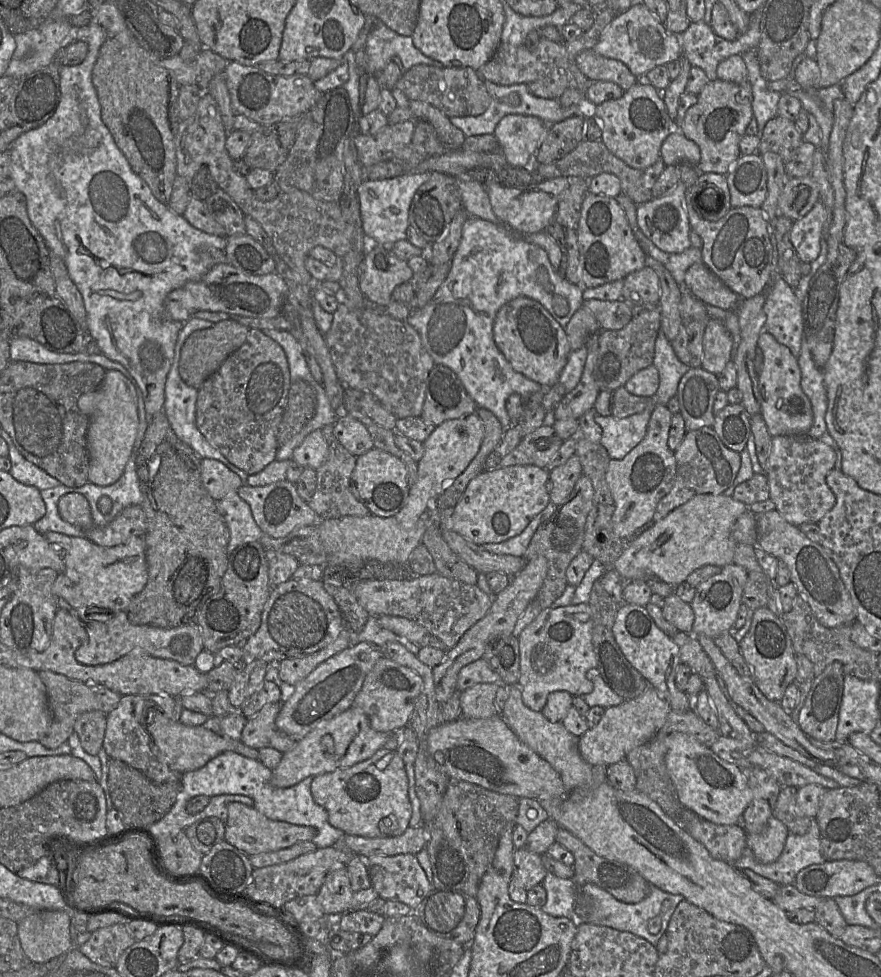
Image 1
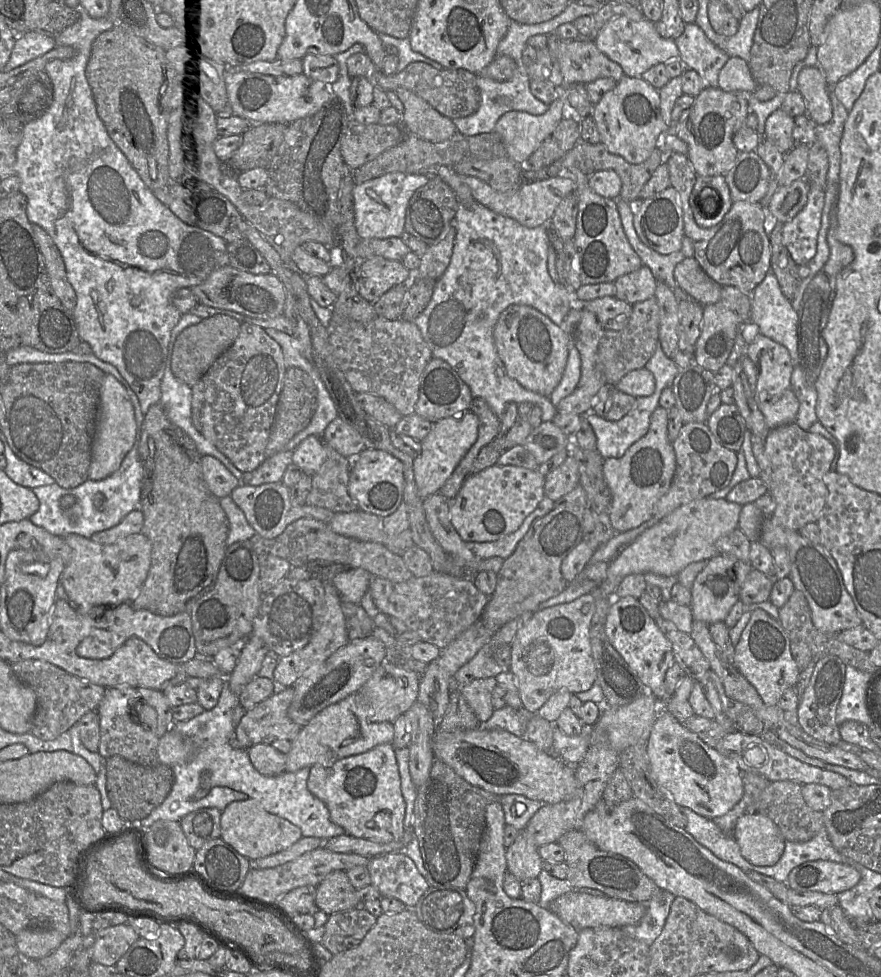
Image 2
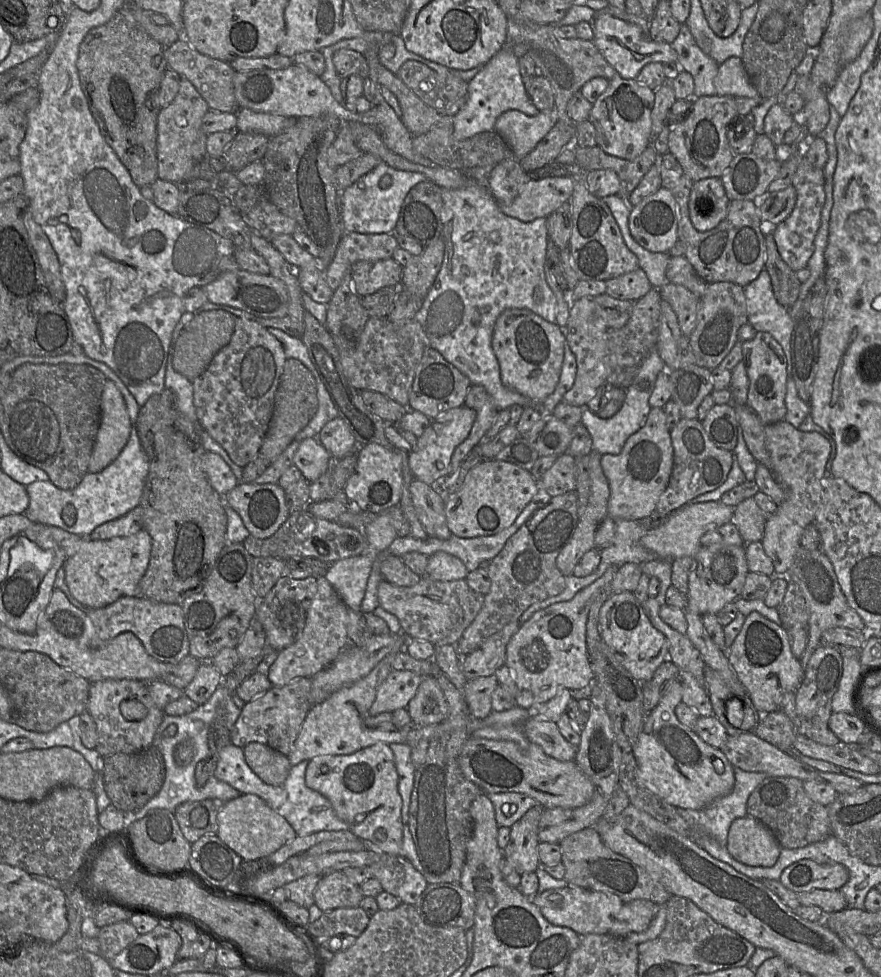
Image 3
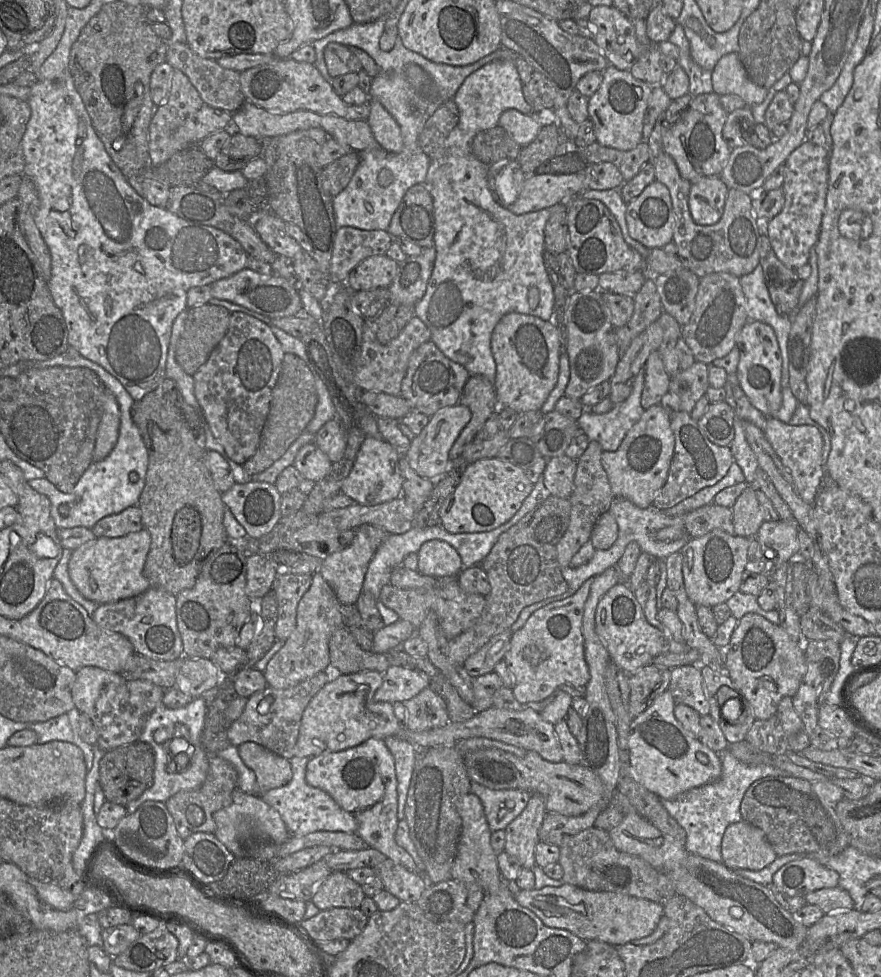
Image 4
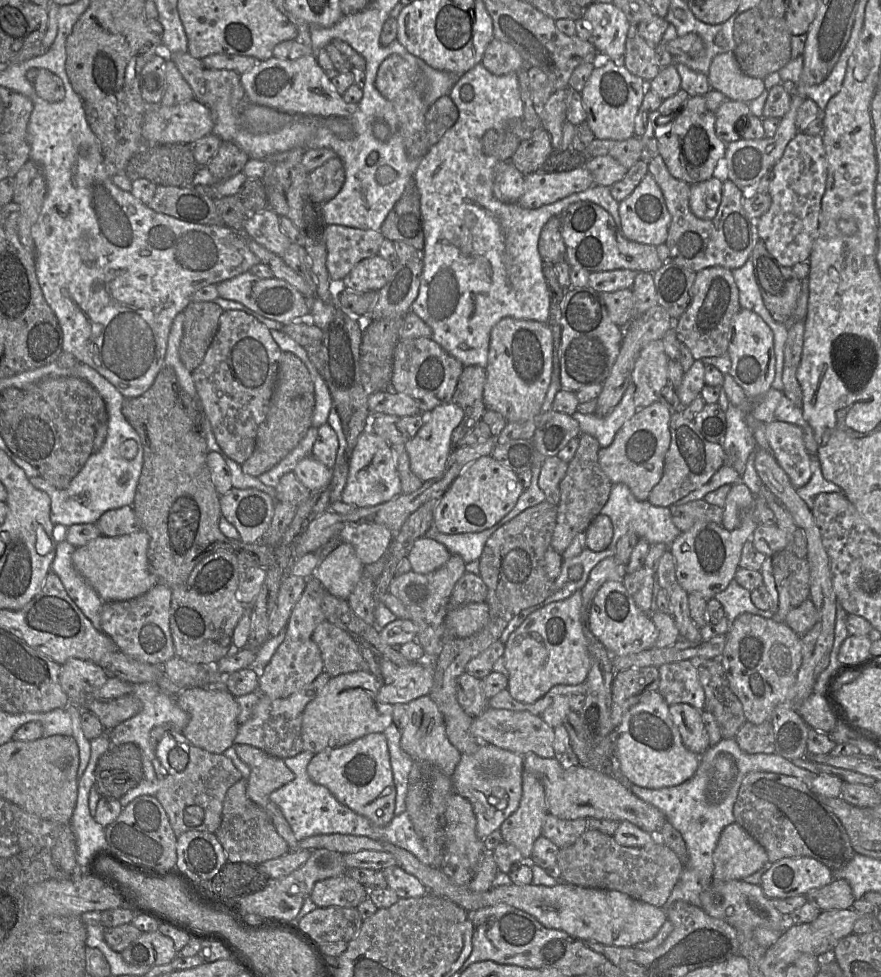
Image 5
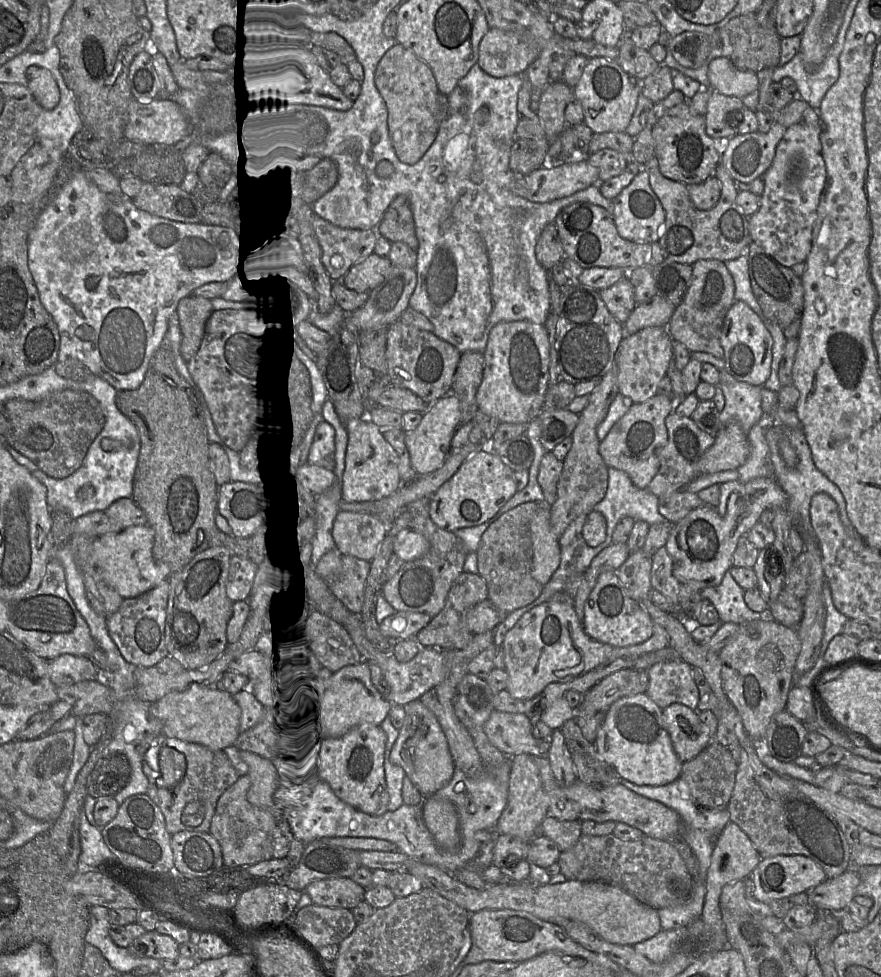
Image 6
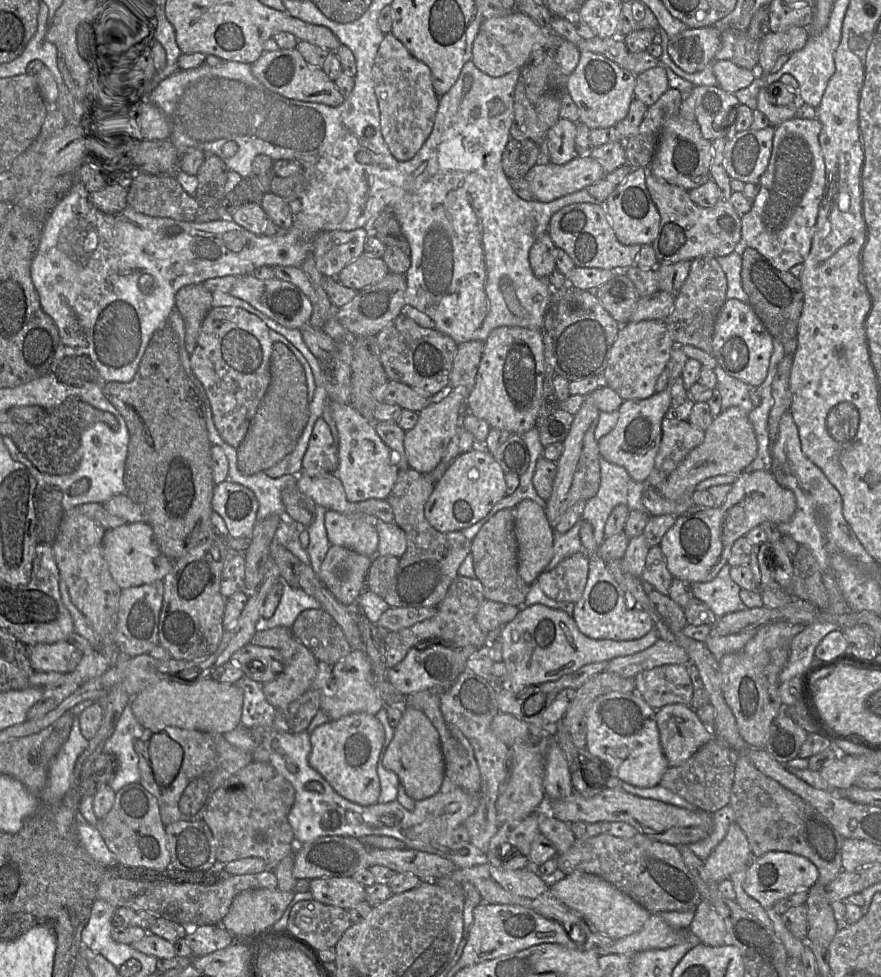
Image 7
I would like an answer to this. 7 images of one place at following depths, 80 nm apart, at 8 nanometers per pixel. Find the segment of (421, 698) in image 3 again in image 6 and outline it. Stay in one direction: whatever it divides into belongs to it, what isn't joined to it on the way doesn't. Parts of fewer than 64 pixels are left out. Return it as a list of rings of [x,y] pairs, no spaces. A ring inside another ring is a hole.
[[[420,699],[412,700],[403,707],[405,718],[391,749],[390,760],[401,766],[417,790],[424,797],[428,797],[450,781],[455,771],[455,763],[445,734],[434,713]]]

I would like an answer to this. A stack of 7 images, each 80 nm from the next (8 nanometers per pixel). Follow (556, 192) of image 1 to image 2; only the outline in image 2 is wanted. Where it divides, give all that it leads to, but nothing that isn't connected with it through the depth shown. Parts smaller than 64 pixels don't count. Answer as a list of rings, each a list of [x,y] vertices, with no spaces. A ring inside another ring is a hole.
[[[461,175],[460,177],[471,189],[476,202],[498,214],[510,217],[529,228],[549,225],[559,203],[567,195],[575,193],[574,180],[568,175],[557,175],[541,181],[523,183],[515,191],[505,193],[496,191],[484,181],[473,176]]]

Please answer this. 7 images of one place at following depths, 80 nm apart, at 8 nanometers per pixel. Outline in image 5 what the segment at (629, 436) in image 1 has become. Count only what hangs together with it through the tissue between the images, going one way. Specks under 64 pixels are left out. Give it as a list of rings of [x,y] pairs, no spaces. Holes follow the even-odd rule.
[[[631,382],[620,402],[607,416],[579,412],[572,415],[578,421],[581,433],[596,438],[601,448],[611,445],[617,431],[638,410],[634,403],[634,392],[635,385]]]

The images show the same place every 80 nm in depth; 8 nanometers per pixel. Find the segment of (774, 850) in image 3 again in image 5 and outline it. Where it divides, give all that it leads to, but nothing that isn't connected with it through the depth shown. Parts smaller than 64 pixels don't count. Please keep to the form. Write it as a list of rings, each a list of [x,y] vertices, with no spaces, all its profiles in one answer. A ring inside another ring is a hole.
[[[741,825],[726,826],[713,853],[713,883],[742,880],[768,862],[766,850]]]

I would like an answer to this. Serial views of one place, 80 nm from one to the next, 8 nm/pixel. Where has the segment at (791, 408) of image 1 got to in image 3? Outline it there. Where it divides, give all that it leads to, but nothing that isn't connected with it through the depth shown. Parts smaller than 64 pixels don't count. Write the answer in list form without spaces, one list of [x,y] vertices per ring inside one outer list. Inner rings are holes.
[[[756,332],[750,340],[742,342],[743,362],[749,379],[747,405],[759,416],[765,425],[784,420],[787,409],[788,360],[782,346],[767,332]]]

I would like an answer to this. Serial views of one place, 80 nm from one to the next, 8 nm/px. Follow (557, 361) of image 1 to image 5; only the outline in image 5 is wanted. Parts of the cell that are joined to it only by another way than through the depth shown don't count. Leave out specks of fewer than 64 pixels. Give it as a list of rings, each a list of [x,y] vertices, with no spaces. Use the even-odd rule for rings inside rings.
[[[512,317],[502,318],[491,330],[489,354],[486,366],[486,382],[483,401],[488,410],[496,411],[508,422],[536,419],[541,414],[552,379],[553,336],[547,323]]]

